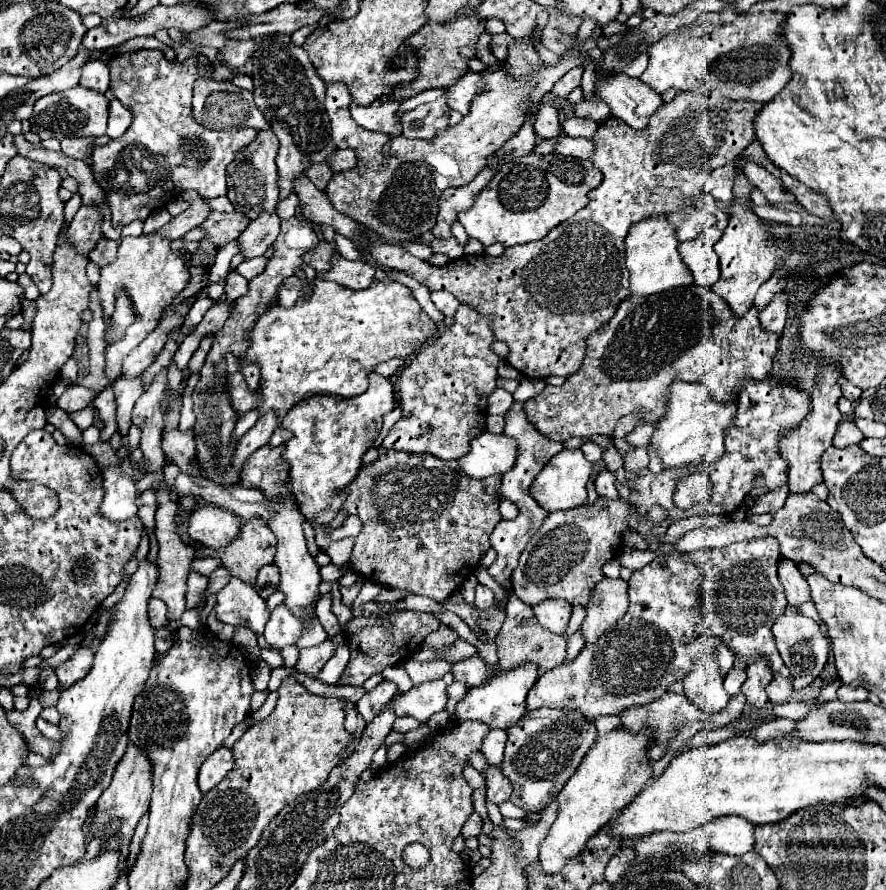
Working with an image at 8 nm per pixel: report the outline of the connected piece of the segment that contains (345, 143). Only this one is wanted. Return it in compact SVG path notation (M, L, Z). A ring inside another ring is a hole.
M573 39L567 51L563 51L557 63L547 65L539 63L533 71L515 79L507 75L507 67L499 63L495 71L493 65L487 65L479 77L481 83L489 89L483 89L471 103L469 113L453 127L439 131L435 139L421 141L421 139L407 139L387 137L385 133L373 133L359 127L349 115L349 91L343 83L333 83L327 87L327 101L325 109L331 119L331 137L337 147L349 147L357 155L357 165L349 171L337 173L331 177L325 193L331 199L331 205L361 223L373 235L393 241L405 243L413 241L415 237L427 233L435 225L437 217L437 201L439 195L447 187L463 187L483 169L485 157L493 155L515 131L519 131L519 119L523 115L531 115L535 107L541 103L543 95L553 89L553 85L573 67L585 63L583 41ZM391 141L389 153L381 153L381 145Z

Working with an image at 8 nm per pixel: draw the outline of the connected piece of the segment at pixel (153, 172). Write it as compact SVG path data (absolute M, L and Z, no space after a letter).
M137 49L121 55L113 55L107 61L111 69L111 91L113 95L133 113L133 123L119 139L111 139L107 145L95 147L91 153L91 173L95 181L105 191L107 203L111 207L113 225L127 225L135 219L147 219L151 211L165 207L169 201L179 197L187 189L199 191L201 197L219 197L227 193L225 185L225 169L235 159L235 153L249 145L255 137L255 129L243 131L209 131L207 127L195 123L191 117L191 95L193 83L199 79L195 71L195 57L185 63L167 61L165 55L157 49Z

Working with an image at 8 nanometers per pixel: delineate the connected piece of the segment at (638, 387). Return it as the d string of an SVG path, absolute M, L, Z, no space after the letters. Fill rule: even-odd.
M699 285L663 291L645 299L631 297L617 307L617 313L603 329L587 339L587 355L581 369L575 375L569 375L563 387L547 385L539 395L527 399L523 411L535 429L553 441L567 441L571 437L591 439L593 435L611 437L623 415L641 415L641 425L659 421L673 379L705 383L717 403L729 403L731 399L737 401L747 379L767 379L777 355L777 339L777 335L761 331L757 309L751 307L741 319L735 319L723 299L711 293L711 289Z

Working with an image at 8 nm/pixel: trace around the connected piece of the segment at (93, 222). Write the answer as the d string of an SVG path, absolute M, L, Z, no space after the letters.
M81 207L77 211L67 229L67 239L75 249L75 253L87 257L95 249L95 243L99 243L101 239L99 221L101 213L97 211L97 207Z

